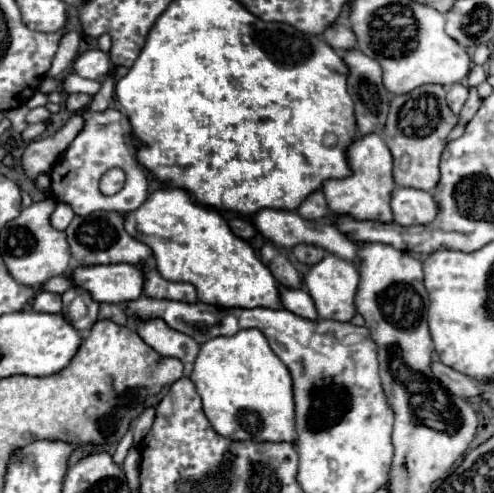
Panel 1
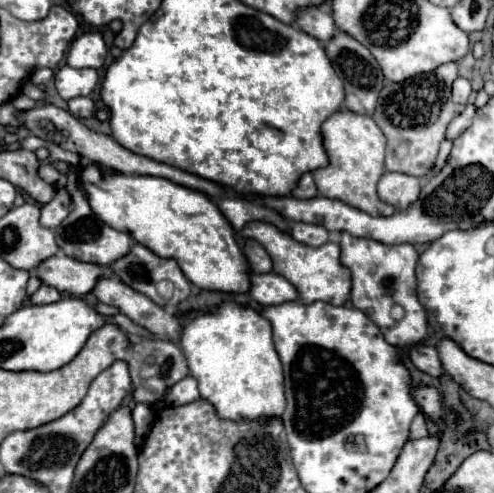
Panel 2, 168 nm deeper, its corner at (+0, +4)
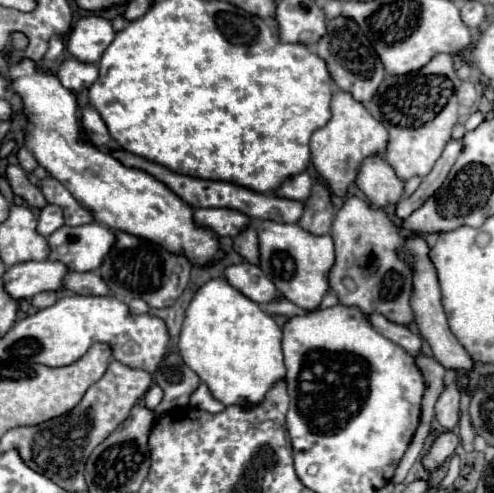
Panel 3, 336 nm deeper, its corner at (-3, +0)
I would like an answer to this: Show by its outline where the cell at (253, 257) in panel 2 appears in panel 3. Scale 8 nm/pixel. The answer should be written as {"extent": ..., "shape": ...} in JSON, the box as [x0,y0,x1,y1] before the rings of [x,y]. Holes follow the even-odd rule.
{"extent":[234,227,258,265],"shape":[[[248,227],[234,237],[234,249],[252,265],[258,265],[258,239],[254,227]]]}

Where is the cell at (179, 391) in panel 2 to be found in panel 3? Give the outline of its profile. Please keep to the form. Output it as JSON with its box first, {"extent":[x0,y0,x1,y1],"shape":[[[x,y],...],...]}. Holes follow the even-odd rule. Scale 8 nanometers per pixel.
{"extent":[188,383,224,413],"shape":[[[204,383],[198,385],[198,389],[194,391],[194,395],[190,395],[190,403],[188,407],[194,407],[194,409],[202,409],[202,411],[208,411],[208,413],[218,413],[218,411],[224,411],[224,405],[220,401],[216,401],[208,387]]]}

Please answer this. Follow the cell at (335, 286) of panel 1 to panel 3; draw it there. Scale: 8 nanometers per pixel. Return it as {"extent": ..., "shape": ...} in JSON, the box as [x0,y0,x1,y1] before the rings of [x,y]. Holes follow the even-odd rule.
{"extent":[258,221,334,311],"shape":[[[258,221],[258,243],[260,243],[260,269],[276,285],[276,289],[304,311],[320,307],[326,293],[330,293],[330,267],[334,267],[334,241],[330,235],[312,235],[298,223],[276,223]]]}

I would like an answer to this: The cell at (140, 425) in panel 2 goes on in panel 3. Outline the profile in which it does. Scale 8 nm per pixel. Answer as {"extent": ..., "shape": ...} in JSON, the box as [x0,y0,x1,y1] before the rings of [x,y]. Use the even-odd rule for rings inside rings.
{"extent":[144,385,162,411],"shape":[[[152,385],[150,391],[144,395],[144,405],[146,405],[150,411],[154,411],[160,401],[162,401],[162,389],[160,389],[158,385]]]}

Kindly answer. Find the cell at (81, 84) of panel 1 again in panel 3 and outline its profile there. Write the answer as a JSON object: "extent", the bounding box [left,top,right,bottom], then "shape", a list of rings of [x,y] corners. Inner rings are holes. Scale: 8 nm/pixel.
{"extent":[56,59,99,93],"shape":[[[68,59],[60,65],[56,75],[66,89],[70,89],[72,93],[80,93],[82,89],[88,89],[94,79],[98,79],[99,71],[96,65],[86,65],[76,59]]]}

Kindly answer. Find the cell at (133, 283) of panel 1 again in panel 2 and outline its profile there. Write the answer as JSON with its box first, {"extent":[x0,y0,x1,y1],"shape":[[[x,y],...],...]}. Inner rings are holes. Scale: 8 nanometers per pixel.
{"extent":[33,253,111,297],"shape":[[[57,253],[41,261],[33,273],[43,285],[81,297],[91,293],[91,287],[95,287],[95,279],[99,279],[99,275],[111,275],[111,269],[91,267],[91,263],[79,263],[77,259],[67,259],[67,255]]]}

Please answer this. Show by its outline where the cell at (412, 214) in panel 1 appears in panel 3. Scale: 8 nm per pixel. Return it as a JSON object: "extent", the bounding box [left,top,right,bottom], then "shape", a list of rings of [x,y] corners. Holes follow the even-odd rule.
{"extent":[356,155,404,209],"shape":[[[380,155],[370,157],[362,163],[356,185],[378,209],[386,205],[396,205],[404,197],[404,181],[396,177],[394,169]]]}

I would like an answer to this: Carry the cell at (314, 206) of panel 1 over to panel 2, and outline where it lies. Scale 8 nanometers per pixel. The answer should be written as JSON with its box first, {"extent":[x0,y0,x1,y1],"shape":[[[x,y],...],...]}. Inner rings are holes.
{"extent":[291,173,317,199],"shape":[[[311,173],[301,175],[301,179],[297,181],[297,185],[295,185],[295,189],[293,189],[291,195],[297,197],[297,199],[311,199],[311,197],[315,197],[317,195],[317,187],[315,187],[313,175]]]}

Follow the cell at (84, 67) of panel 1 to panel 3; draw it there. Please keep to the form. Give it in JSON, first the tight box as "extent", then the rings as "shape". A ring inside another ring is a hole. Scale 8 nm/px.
{"extent":[68,17,114,63],"shape":[[[82,17],[72,33],[68,35],[68,51],[74,59],[82,59],[82,63],[98,63],[102,51],[110,47],[114,41],[112,23],[104,17]]]}

